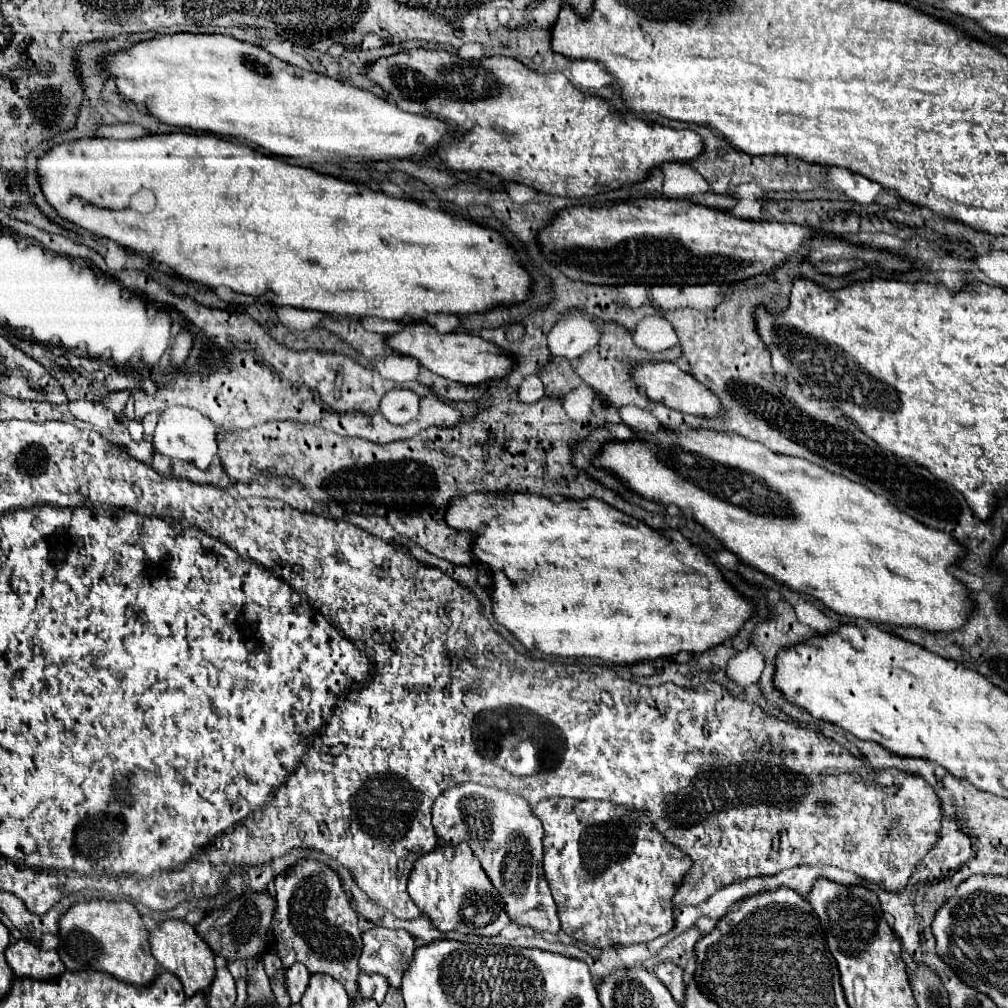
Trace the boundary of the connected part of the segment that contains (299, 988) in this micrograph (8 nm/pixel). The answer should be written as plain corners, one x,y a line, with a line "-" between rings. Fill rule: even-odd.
295,963
293,967
287,969
287,985
289,985
289,997
293,1003
301,1001
301,995
305,993
307,985
309,985
309,977
311,973
307,971
307,967
303,963

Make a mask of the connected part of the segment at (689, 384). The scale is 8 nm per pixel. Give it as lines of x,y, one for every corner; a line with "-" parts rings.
643,363
633,369
633,379
637,387
645,389
649,399
661,401
667,407
677,409
681,413
697,417
719,417
723,411
717,395
713,395
713,391
709,391
709,387
705,387
703,383
697,383
697,379
693,379
691,373
683,371
675,363

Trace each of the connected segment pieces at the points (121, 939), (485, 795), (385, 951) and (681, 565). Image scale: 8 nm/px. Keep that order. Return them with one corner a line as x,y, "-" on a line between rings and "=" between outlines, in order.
79,901
59,919
57,953
67,969
105,971
125,983
147,985
157,975
157,961
151,955
149,931
139,911
129,901
=
461,783
459,787
451,787
449,791
443,791
435,803
433,803
433,827
435,833
449,845
459,845
459,843
469,843
477,859
481,861
481,867
485,869
487,877
491,879
493,887
497,889
499,897
505,903
505,911
509,913
511,921
517,925
529,925
537,933
549,931
557,933
559,931
559,917
557,917
557,905
553,901
549,883
543,873
543,827
541,821
533,815
529,803
521,799
519,795
495,789
495,787
485,787
477,783
=
375,927
363,933
363,955
359,959
359,967
365,973
381,973
389,979
391,987
401,987
401,977
409,969
409,963
413,959
415,951
415,939
403,929
387,929
387,927
=
473,493
465,499
457,499
451,503
451,507
445,513
445,519
451,527
461,531
471,531
477,535
477,541
473,543
473,555
479,563
491,565
493,573
493,615
497,623
503,623
523,647
527,649
539,649
541,653
553,655
553,657
599,657
603,661
611,661
615,665
637,665
645,661
657,661
671,655
677,655
681,651
687,653
703,653
709,651
723,641
735,637
739,629
749,621
749,617
755,613
757,605
751,603
745,595
735,591
729,581
725,581
719,567
713,563
709,555
703,553
699,545
693,545
687,537
683,537
677,529
669,531
669,539
663,531
651,529
647,523
637,521
635,517
629,517
627,513
615,509
613,505
605,503
603,499
583,499
583,501
561,501
555,503
545,497
527,495
527,493
515,493
505,499
493,497
493,495
479,495

